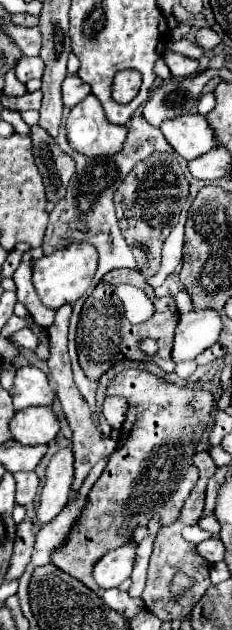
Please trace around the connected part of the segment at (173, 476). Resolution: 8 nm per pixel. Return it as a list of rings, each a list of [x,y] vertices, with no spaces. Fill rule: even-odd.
[[[133,367],[117,373],[105,395],[127,399],[127,419],[121,427],[117,449],[89,493],[89,503],[81,521],[77,521],[71,531],[67,545],[57,549],[51,557],[53,565],[73,575],[95,593],[101,589],[93,579],[93,563],[107,551],[133,541],[133,529],[139,525],[137,519],[147,519],[149,523],[153,517],[159,517],[161,525],[171,525],[181,515],[181,507],[199,477],[191,457],[213,413],[213,395],[209,391],[183,387]]]

